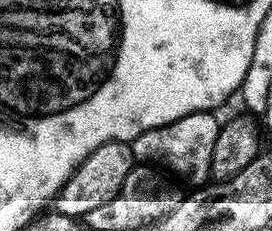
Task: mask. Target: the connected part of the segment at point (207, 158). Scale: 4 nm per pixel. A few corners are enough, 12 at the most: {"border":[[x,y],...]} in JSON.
{"border":[[191,113],[130,142],[137,162],[209,180],[221,122]]}

